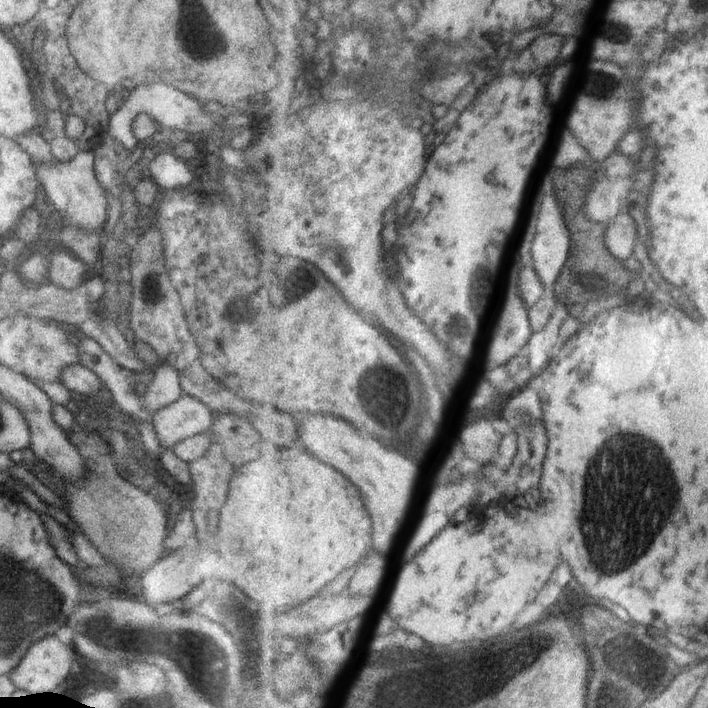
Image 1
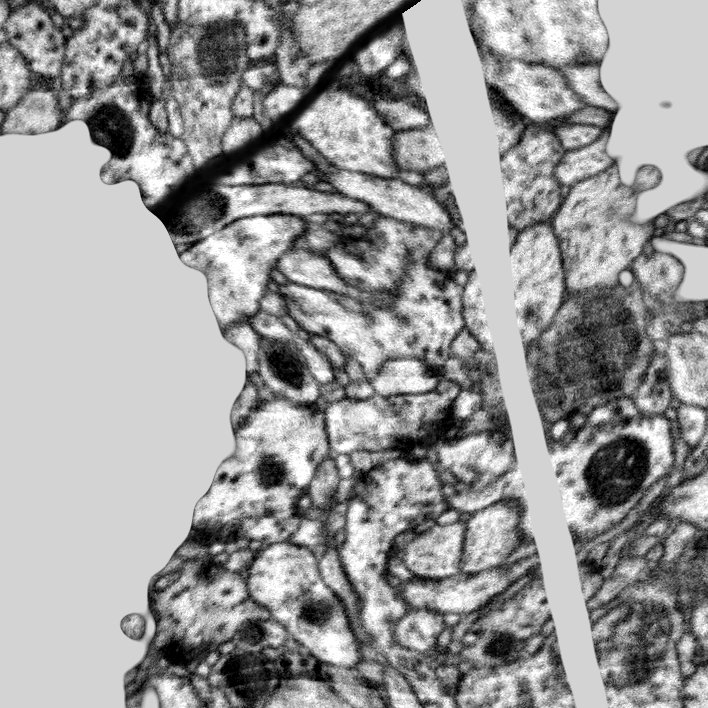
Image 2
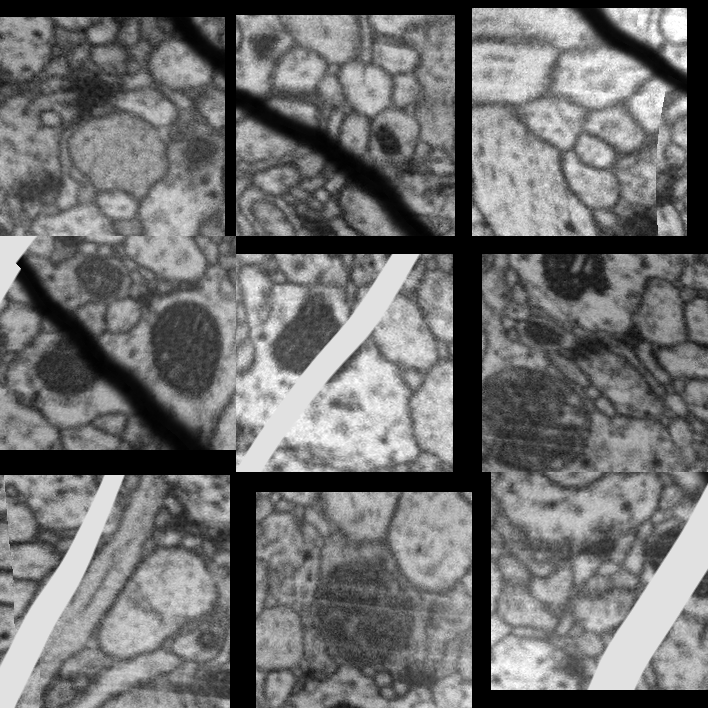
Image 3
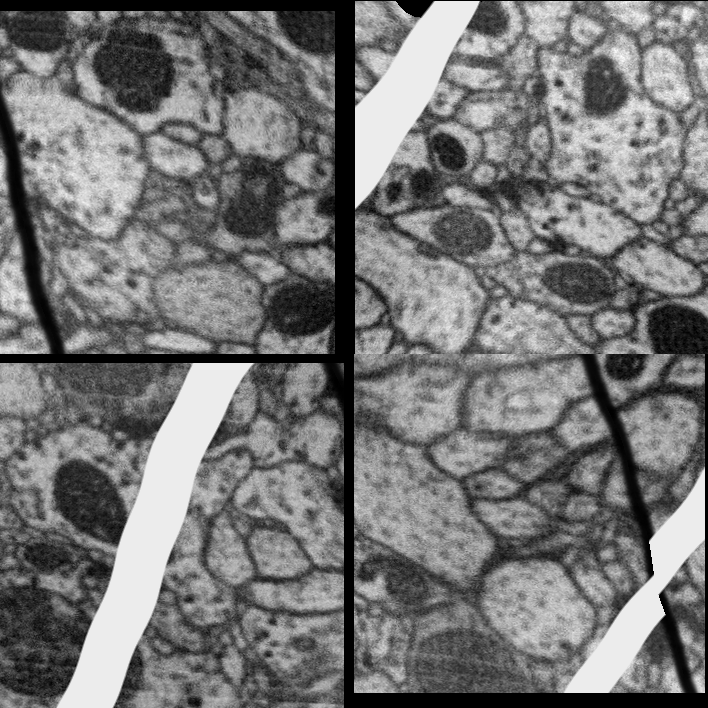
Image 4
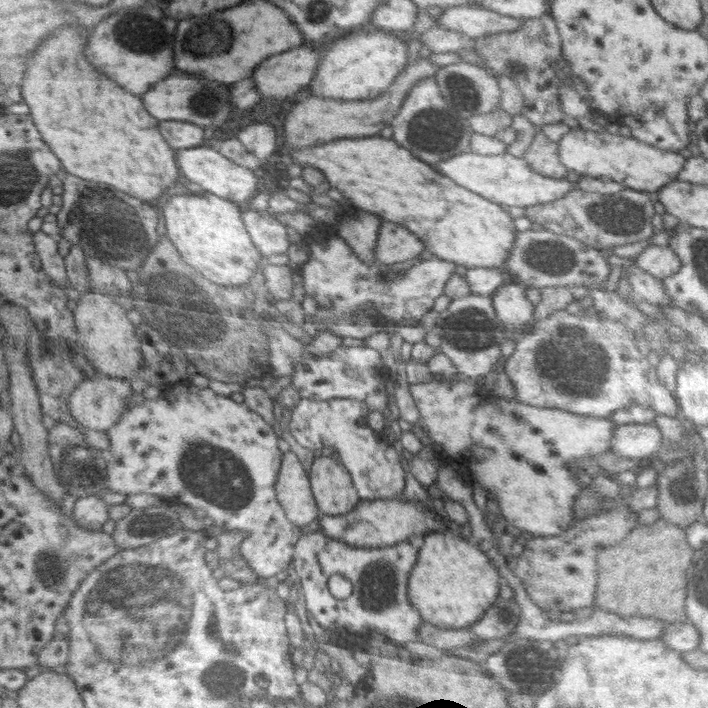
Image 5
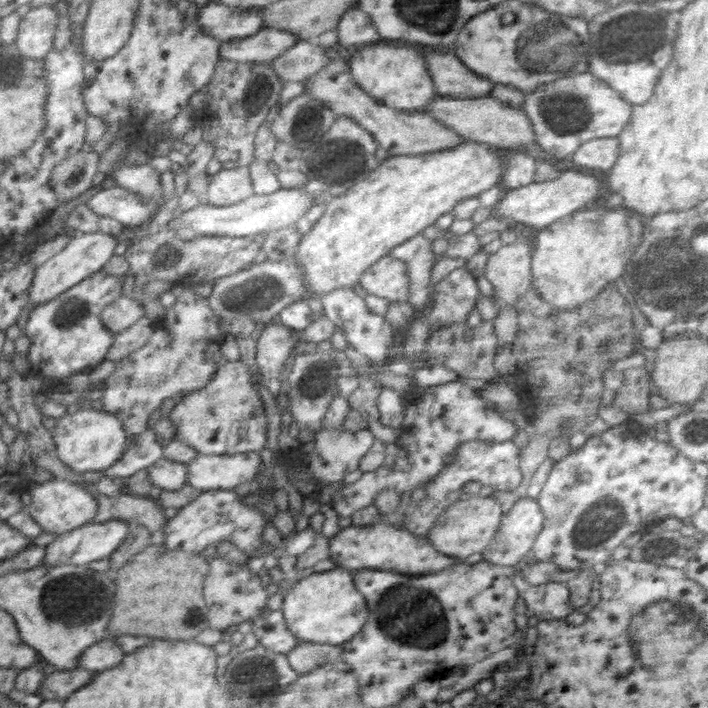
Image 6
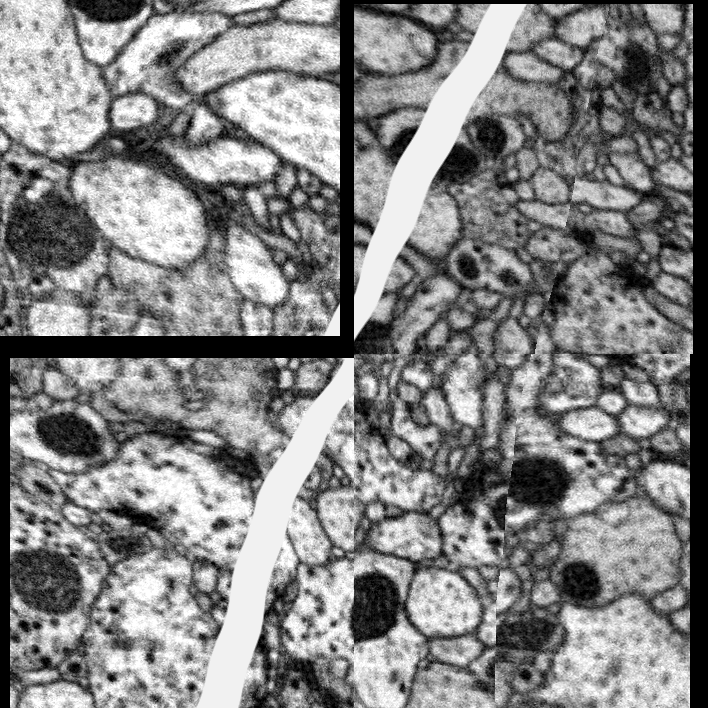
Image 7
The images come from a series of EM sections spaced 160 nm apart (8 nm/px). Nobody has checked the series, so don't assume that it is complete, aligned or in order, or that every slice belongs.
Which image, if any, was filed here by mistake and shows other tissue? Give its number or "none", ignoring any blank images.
1

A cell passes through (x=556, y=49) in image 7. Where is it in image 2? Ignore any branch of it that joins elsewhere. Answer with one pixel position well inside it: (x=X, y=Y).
(x=286, y=102)

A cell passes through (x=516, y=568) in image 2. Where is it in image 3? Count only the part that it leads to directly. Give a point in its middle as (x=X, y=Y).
(x=32, y=561)

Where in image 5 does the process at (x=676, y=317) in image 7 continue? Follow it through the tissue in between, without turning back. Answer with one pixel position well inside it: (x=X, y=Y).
(x=646, y=287)

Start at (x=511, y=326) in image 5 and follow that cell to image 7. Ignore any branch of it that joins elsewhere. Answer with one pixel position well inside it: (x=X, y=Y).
(x=513, y=348)

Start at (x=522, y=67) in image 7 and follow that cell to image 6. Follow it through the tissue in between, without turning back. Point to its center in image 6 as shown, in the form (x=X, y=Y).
(x=305, y=58)

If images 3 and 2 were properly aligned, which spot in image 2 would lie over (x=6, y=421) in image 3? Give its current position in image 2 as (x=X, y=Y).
(x=247, y=446)

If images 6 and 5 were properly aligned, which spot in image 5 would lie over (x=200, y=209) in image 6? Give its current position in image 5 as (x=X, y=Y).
(x=584, y=173)

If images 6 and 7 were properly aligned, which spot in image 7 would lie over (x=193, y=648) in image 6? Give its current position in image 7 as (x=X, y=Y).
(x=575, y=613)

